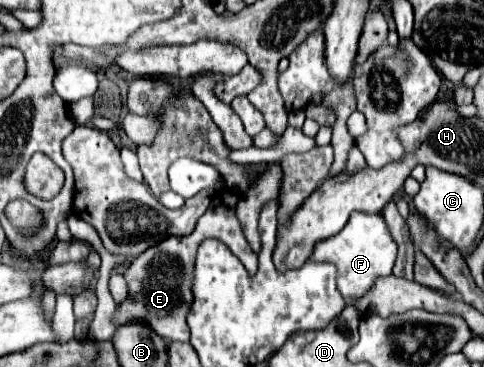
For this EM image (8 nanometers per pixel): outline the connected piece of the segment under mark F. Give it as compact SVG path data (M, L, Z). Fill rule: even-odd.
M352 213L346 227L338 235L316 243L314 251L310 255L310 261L322 261L322 263L336 265L336 269L338 269L336 285L338 285L340 295L346 301L366 293L380 275L384 275L384 277L390 275L392 267L394 267L394 259L396 259L396 243L392 241L388 227L380 213L376 213L376 215Z

